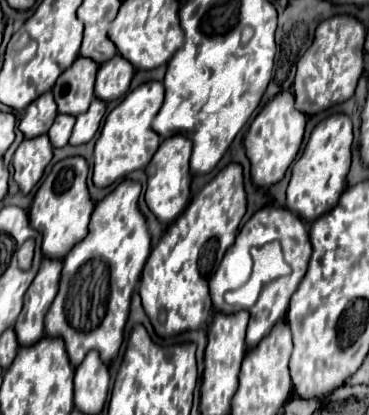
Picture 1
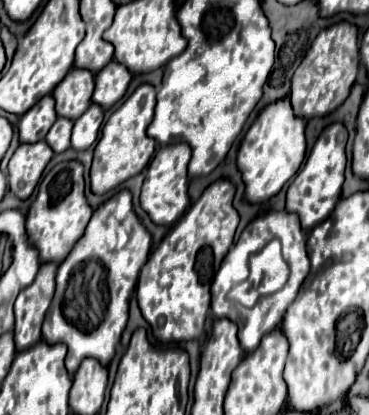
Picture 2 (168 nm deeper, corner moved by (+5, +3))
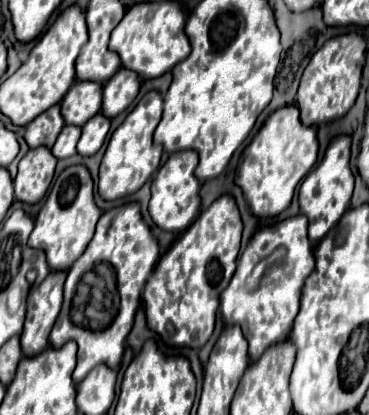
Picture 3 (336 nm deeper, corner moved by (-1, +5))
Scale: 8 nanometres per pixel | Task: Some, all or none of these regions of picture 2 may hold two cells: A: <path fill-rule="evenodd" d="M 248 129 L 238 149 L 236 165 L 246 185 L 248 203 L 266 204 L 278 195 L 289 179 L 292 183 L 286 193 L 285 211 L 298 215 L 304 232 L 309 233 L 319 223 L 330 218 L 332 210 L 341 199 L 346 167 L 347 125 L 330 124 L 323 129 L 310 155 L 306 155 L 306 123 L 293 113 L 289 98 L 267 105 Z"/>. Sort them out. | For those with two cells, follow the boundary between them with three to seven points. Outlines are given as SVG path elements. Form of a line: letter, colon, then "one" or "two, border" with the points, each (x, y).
A: two, border (307, 155), (299, 168), (292, 180)

